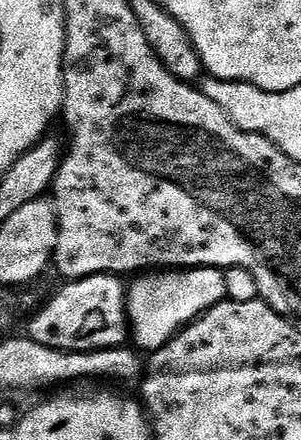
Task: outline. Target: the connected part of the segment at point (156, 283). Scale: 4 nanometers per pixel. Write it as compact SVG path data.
M172 269L151 271L130 282L127 290L127 316L133 341L140 350L154 351L169 343L191 322L219 305L227 297L225 272L221 269Z

